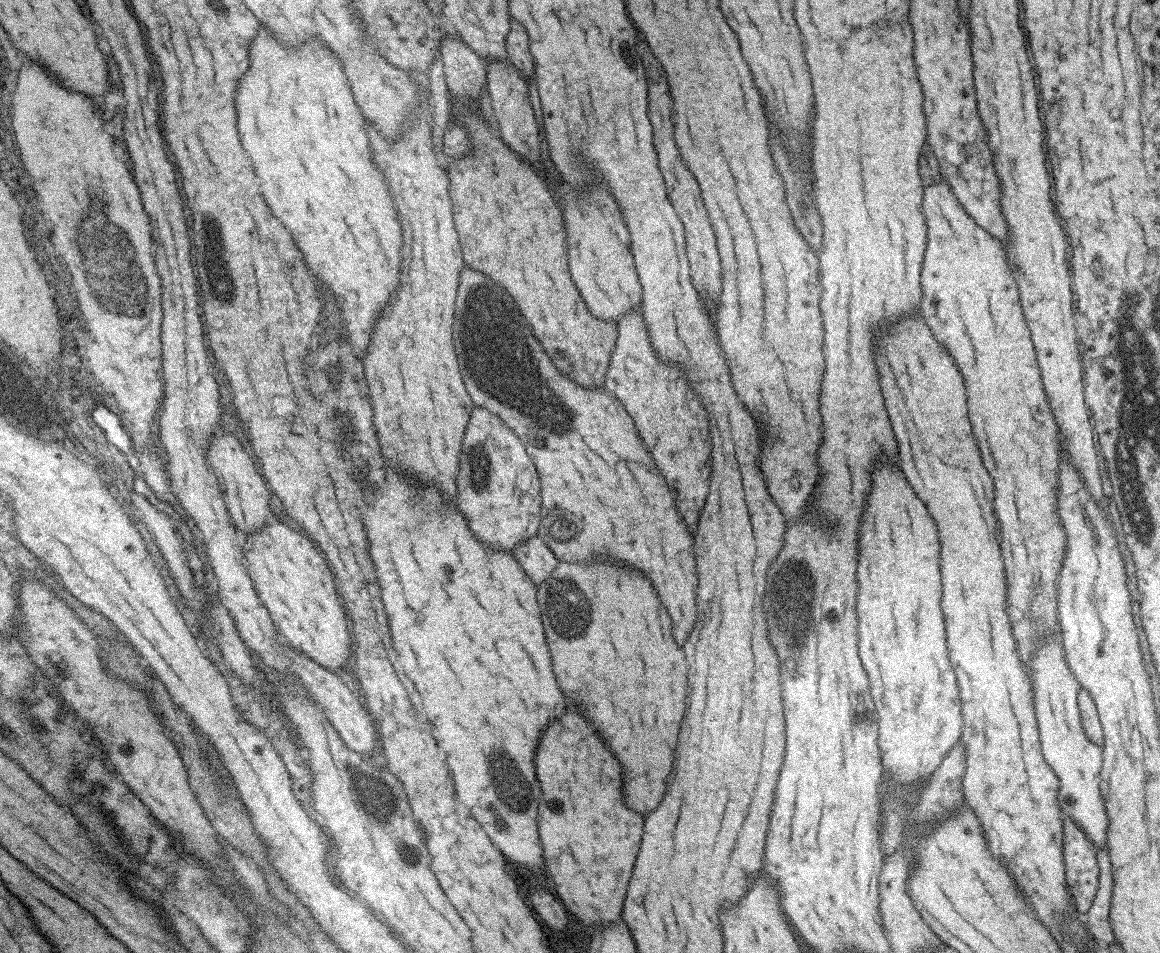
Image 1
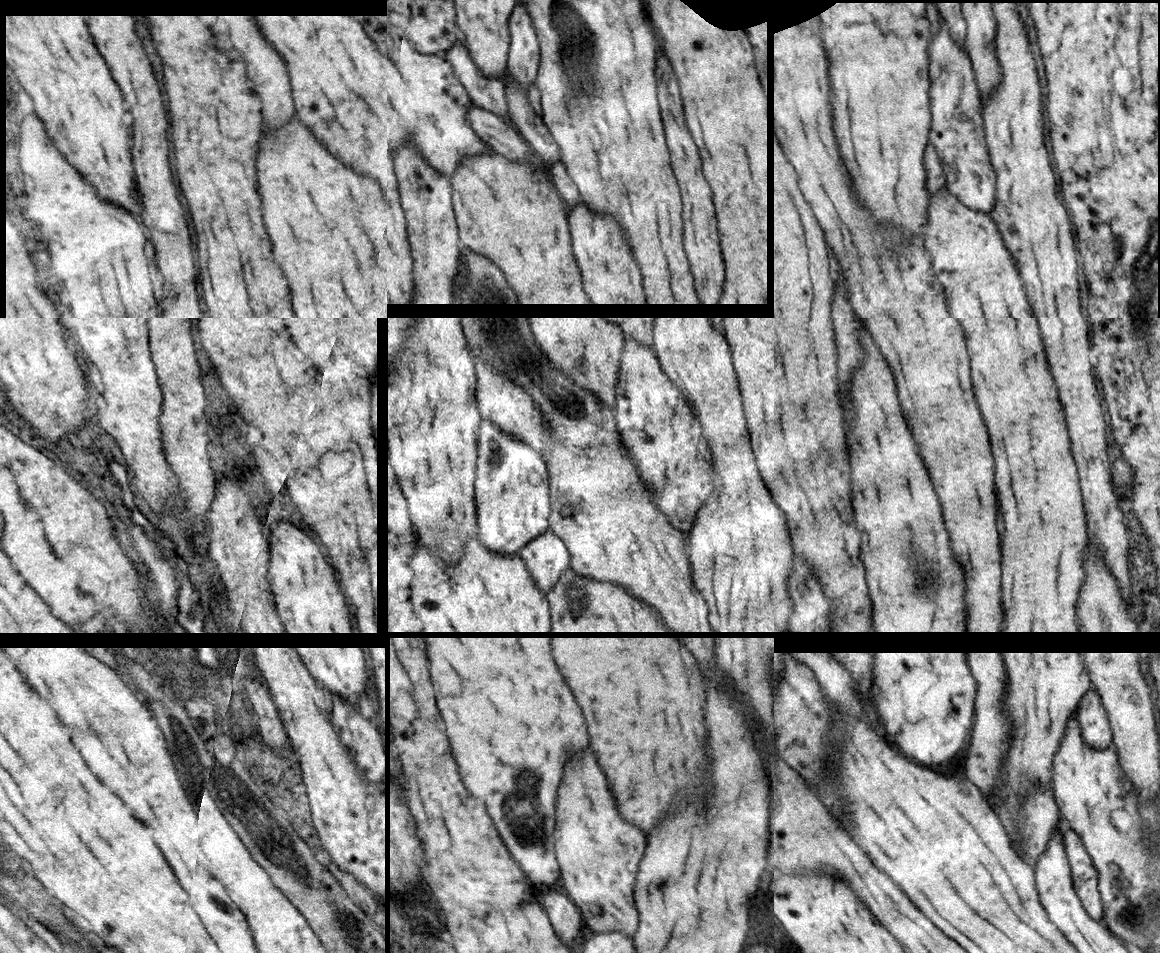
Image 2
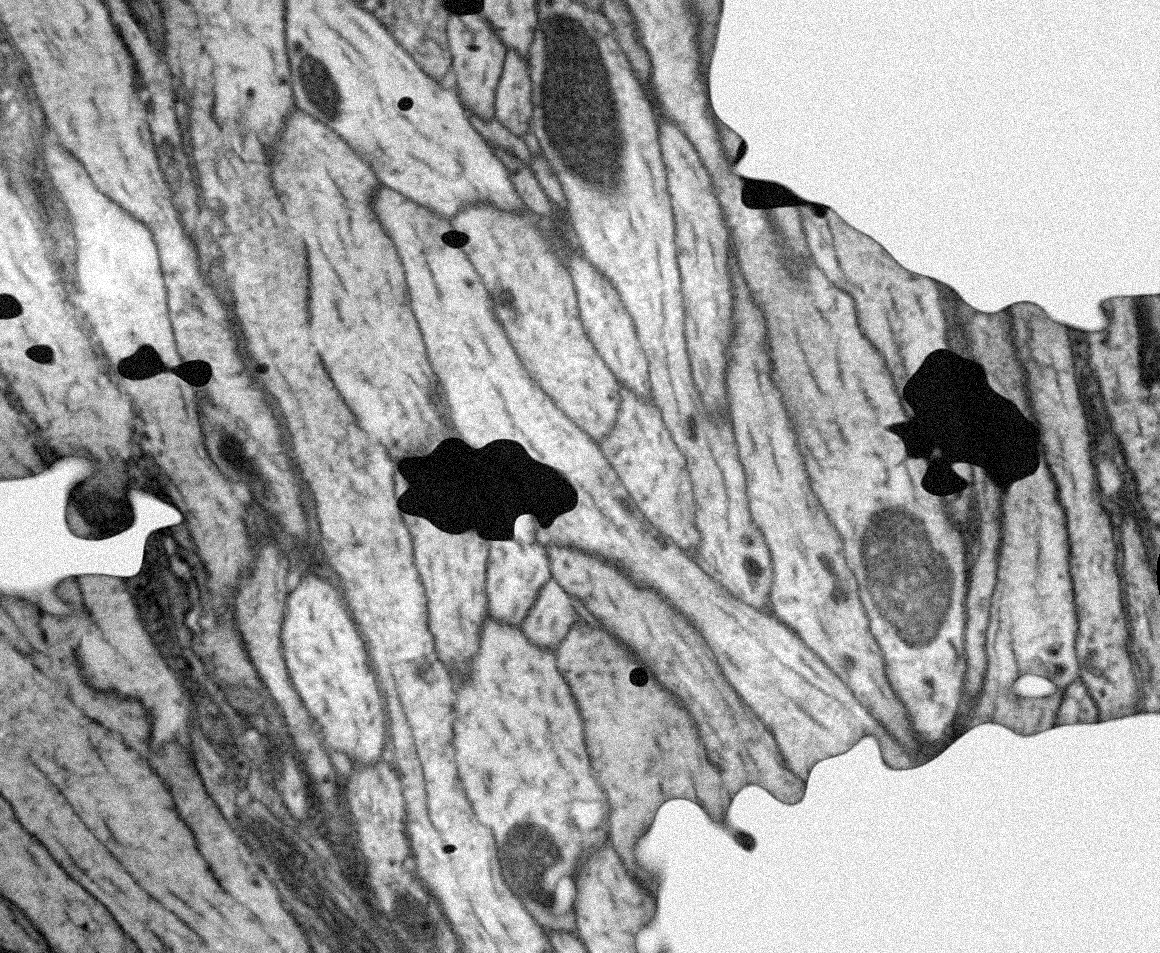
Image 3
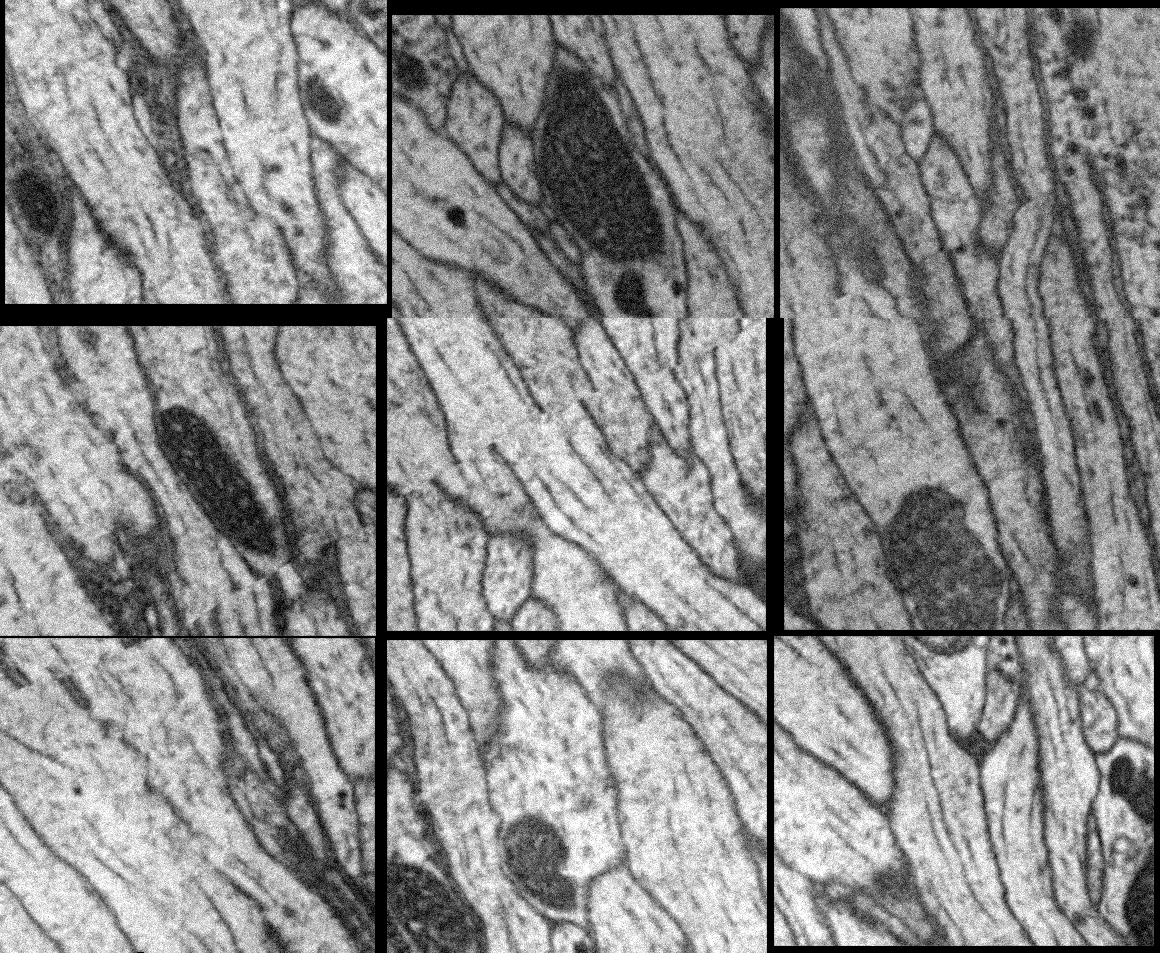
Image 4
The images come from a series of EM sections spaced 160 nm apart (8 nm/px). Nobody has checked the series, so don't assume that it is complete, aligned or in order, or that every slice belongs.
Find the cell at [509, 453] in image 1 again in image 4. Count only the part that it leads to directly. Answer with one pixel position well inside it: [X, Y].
[508, 577]

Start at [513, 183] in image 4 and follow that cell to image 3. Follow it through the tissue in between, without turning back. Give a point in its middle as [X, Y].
[512, 97]

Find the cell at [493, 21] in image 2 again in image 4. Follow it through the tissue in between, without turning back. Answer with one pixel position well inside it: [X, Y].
[475, 121]

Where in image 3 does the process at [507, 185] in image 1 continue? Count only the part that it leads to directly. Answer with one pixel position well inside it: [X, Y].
[533, 298]

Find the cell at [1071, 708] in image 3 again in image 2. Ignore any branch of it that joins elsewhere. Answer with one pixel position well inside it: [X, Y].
[1094, 726]

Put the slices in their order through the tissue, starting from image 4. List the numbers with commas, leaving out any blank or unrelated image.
4, 3, 2, 1

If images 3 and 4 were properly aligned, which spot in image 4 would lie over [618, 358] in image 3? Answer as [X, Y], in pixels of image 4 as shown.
[605, 376]

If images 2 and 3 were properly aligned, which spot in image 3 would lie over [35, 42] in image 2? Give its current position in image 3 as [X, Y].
[45, 25]

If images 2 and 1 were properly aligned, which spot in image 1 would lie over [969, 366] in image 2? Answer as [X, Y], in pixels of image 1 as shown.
[966, 386]

